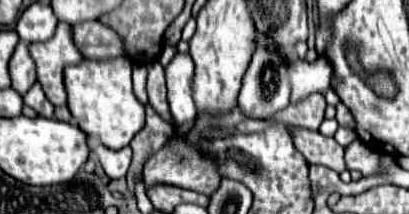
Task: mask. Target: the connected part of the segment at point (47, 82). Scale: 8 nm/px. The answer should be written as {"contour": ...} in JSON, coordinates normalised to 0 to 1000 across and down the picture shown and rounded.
{"contour":[[[144,107],[134,164],[105,201],[76,201],[71,257],[90,313],[90,388],[105,407],[110,453],[139,500],[139,481],[164,481],[164,435],[154,407],[154,322],[203,285],[188,220],[178,220],[174,117]]]}

